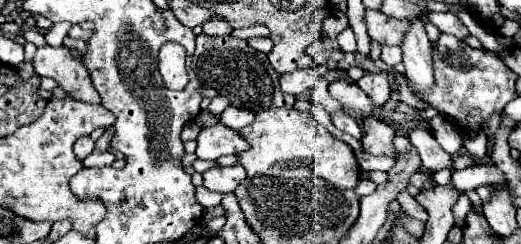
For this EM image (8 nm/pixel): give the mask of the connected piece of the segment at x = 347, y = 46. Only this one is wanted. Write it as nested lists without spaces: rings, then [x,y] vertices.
[[[347,28],[347,30],[343,30],[341,34],[339,34],[339,46],[345,53],[355,53],[357,51],[357,43],[355,39],[355,34],[353,34],[353,30],[351,28]]]

